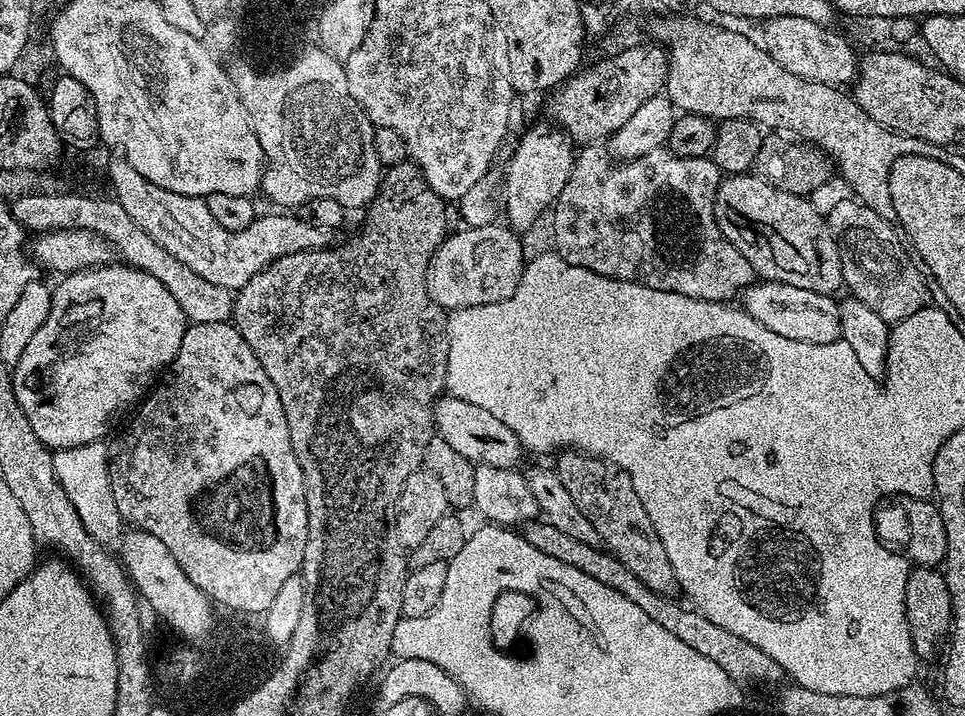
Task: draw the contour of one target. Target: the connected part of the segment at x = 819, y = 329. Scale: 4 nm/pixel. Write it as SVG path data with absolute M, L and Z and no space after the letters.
M764 280L749 284L742 293L743 300L743 311L754 318L754 322L766 326L766 330L774 330L774 334L780 334L782 338L811 344L825 344L841 339L840 305L835 295L802 290L802 286L779 284L777 280Z

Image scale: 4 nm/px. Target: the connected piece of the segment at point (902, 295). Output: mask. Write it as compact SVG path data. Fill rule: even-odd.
M855 198L841 202L839 206L834 206L834 210L830 210L826 214L826 219L832 235L836 237L836 245L840 251L844 284L852 291L849 293L855 299L866 302L866 306L870 306L870 310L874 310L874 314L878 314L878 318L889 322L905 320L912 314L918 314L918 310L929 307L929 281L926 279L921 265L914 259L913 253L906 247L905 241L902 239L901 233L894 227L893 221L874 214L874 210L870 210L870 206L861 204Z

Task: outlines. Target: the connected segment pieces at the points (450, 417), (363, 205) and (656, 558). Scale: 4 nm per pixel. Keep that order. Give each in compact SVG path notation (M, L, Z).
M444 394L432 405L432 422L434 432L439 439L450 446L450 450L458 450L462 458L466 458L474 466L498 466L499 468L516 468L519 465L522 449L520 439L504 422L494 418L490 410L482 410L482 406L474 406L451 394Z
M317 51L277 75L260 76L249 70L238 70L237 73L240 88L250 89L241 100L252 97L248 119L252 121L258 142L264 143L269 156L268 173L260 184L263 195L268 195L284 210L294 210L295 202L306 200L308 196L333 196L353 210L367 209L379 192L382 179L382 165L374 150L376 128L350 94L344 68L336 67L328 55L320 55Z
M566 450L559 456L561 457L554 464L554 470L579 512L585 514L594 530L598 531L605 549L640 582L645 582L648 589L669 595L676 584L673 567L670 566L665 544L658 538L653 523L650 522L649 512L642 506L630 476L608 461L589 457L578 450Z

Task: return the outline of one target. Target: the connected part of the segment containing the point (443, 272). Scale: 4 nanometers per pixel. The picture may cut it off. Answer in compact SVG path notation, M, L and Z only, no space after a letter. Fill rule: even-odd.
M500 222L461 229L442 241L432 259L428 268L430 298L445 310L486 306L510 298L514 290L518 290L518 282L524 273L526 251L523 239Z

